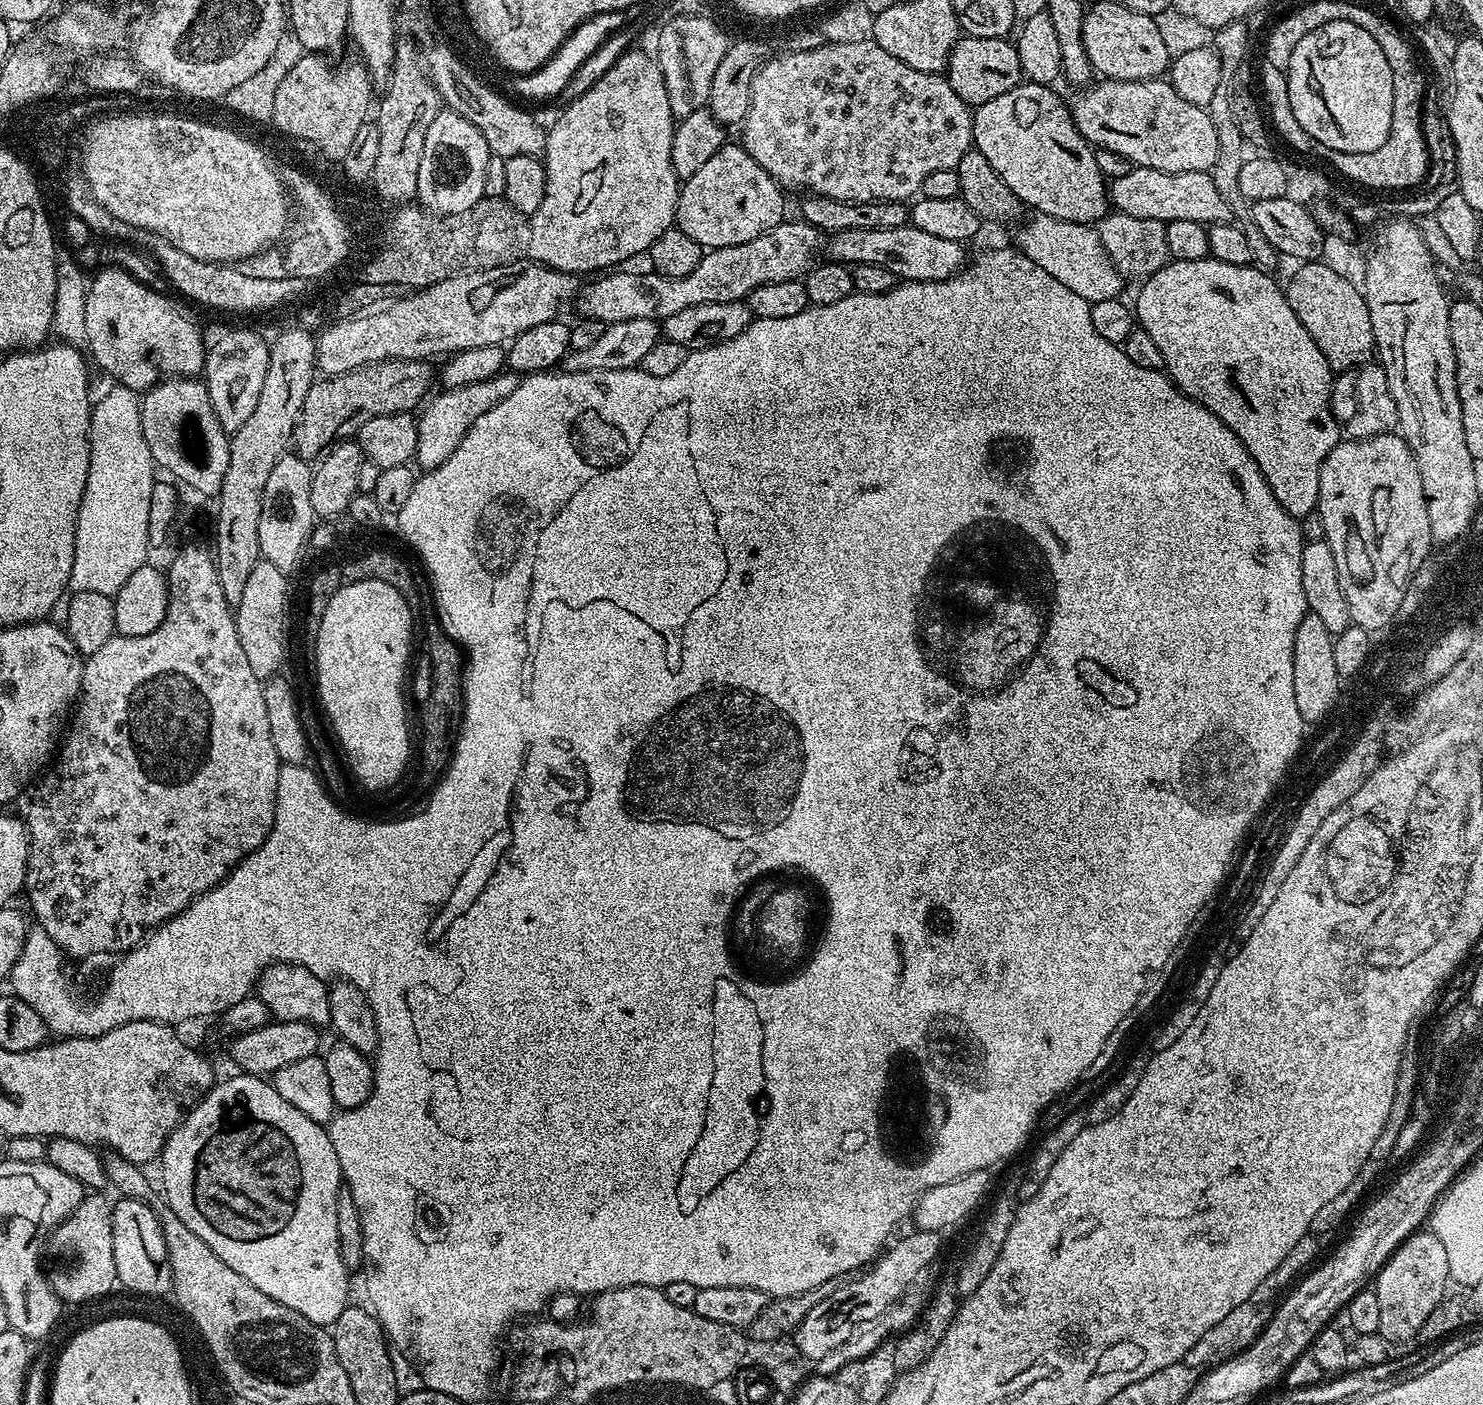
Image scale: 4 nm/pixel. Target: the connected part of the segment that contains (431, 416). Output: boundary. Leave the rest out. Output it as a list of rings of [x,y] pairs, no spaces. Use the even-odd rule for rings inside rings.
[[[505,370],[486,382],[478,382],[461,388],[450,388],[441,391],[441,396],[434,397],[433,395],[423,405],[424,413],[419,413],[416,421],[415,463],[420,463],[421,469],[431,470],[440,466],[442,462],[446,462],[446,458],[454,454],[454,450],[458,448],[458,442],[462,442],[466,430],[470,430],[475,420],[482,418],[486,410],[498,406],[502,398],[510,398],[510,394],[514,394],[520,382],[521,377],[517,373]]]

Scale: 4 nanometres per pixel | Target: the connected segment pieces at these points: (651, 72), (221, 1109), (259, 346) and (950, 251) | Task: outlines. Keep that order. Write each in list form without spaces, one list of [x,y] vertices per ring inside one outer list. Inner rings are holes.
[[[629,50],[624,53],[623,56],[618,58],[618,62],[614,66],[610,66],[610,70],[606,70],[606,74],[602,74],[602,78],[598,78],[598,82],[594,82],[594,86],[590,90],[586,90],[586,94],[582,94],[579,98],[571,101],[567,105],[568,109],[557,118],[552,124],[552,129],[549,127],[546,132],[546,139],[544,141],[544,155],[542,157],[544,162],[544,169],[546,170],[546,194],[542,198],[542,206],[538,206],[538,210],[535,214],[530,217],[530,223],[528,226],[528,251],[527,255],[531,259],[535,260],[537,264],[544,264],[548,268],[557,268],[560,272],[566,272],[569,274],[581,274],[580,272],[592,272],[588,274],[596,274],[601,270],[612,270],[620,264],[623,260],[628,260],[631,256],[647,253],[648,247],[654,243],[660,235],[662,235],[666,229],[673,227],[676,219],[676,203],[680,197],[680,185],[681,181],[676,179],[674,174],[674,166],[670,162],[670,142],[672,141],[672,130],[674,127],[674,117],[670,110],[670,98],[666,98],[666,82],[662,78],[662,70],[659,64],[656,63],[655,59],[649,53],[639,50]]]
[[[235,1074],[229,1080],[213,1083],[212,1088],[206,1093],[193,1108],[188,1111],[188,1115],[180,1121],[180,1125],[168,1135],[168,1141],[164,1144],[164,1150],[158,1157],[158,1165],[164,1171],[164,1192],[166,1203],[210,1246],[230,1270],[235,1270],[237,1274],[242,1274],[250,1286],[258,1286],[262,1294],[270,1294],[274,1302],[282,1302],[282,1306],[290,1306],[302,1318],[310,1318],[310,1322],[321,1326],[331,1326],[342,1314],[342,1310],[349,1307],[348,1300],[348,1276],[350,1269],[342,1262],[342,1254],[338,1250],[338,1210],[336,1203],[342,1191],[342,1177],[338,1166],[338,1154],[334,1154],[334,1146],[328,1137],[328,1130],[325,1125],[314,1122],[314,1118],[306,1118],[302,1110],[297,1110],[274,1090],[274,1086],[262,1076],[250,1076],[247,1074]]]
[[[232,328],[224,332],[216,341],[211,341],[204,357],[203,379],[208,386],[208,397],[214,406],[214,414],[225,432],[238,431],[242,422],[250,418],[254,405],[258,403],[258,394],[262,394],[262,378],[270,362],[269,341],[263,340],[256,332],[248,328]]]
[[[908,224],[897,228],[875,228],[874,230],[842,230],[827,237],[827,259],[837,264],[869,264],[882,266],[894,274],[897,281],[932,282],[957,275],[965,267],[964,244],[937,238]]]

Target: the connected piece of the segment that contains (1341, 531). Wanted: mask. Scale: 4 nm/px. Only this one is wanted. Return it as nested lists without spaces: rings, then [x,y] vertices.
[[[1395,431],[1383,432],[1377,436],[1368,436],[1365,440],[1355,438],[1341,439],[1326,454],[1320,471],[1320,502],[1318,511],[1324,527],[1324,539],[1330,546],[1330,554],[1334,554],[1334,562],[1338,565],[1338,582],[1342,582],[1342,594],[1346,594],[1346,606],[1350,606],[1350,618],[1357,628],[1364,628],[1367,632],[1379,633],[1379,628],[1384,628],[1395,621],[1398,614],[1398,606],[1402,603],[1403,595],[1406,594],[1408,583],[1412,576],[1429,559],[1431,548],[1434,548],[1432,531],[1430,530],[1430,514],[1426,510],[1426,494],[1422,490],[1422,474],[1418,474],[1418,466],[1414,462],[1414,454],[1404,437]]]

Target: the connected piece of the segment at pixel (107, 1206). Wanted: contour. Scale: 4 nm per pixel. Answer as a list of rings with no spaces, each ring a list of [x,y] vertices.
[[[104,1194],[85,1195],[84,1201],[48,1233],[42,1248],[42,1267],[48,1285],[65,1305],[96,1300],[106,1295],[112,1287],[117,1287],[112,1205],[113,1201],[107,1200]]]

